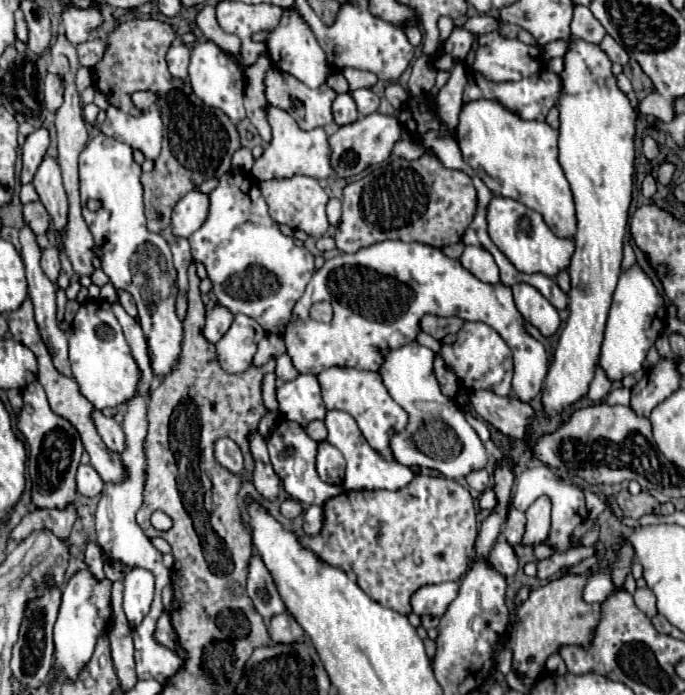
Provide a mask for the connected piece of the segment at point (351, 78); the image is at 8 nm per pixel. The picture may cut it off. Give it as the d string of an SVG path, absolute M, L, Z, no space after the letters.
M345 68L345 70L343 70L343 76L347 78L351 92L353 92L353 90L359 90L359 88L369 88L369 86L373 86L373 84L377 82L377 76L375 76L373 72L367 72L367 70Z

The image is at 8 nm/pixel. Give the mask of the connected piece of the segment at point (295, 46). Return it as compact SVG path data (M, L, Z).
M285 10L281 22L273 30L269 30L269 32L257 32L257 36L253 36L253 40L263 42L267 46L267 54L271 56L273 66L277 62L279 70L289 72L291 76L295 76L297 80L301 80L305 86L319 88L327 80L327 76L329 76L329 64L327 64L325 52L321 50L315 34L307 26L307 22L299 16L299 12Z

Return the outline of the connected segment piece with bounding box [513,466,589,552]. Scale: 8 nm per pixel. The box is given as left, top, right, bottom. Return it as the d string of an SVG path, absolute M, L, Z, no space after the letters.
M539 466L539 468L529 468L519 476L519 484L517 484L517 494L513 498L513 508L525 512L539 496L549 496L553 510L551 510L551 530L549 536L545 540L545 544L549 544L555 552L567 552L569 548L573 548L573 530L583 524L589 516L589 510L585 506L585 494L581 488L567 484L565 480L561 480L553 470L549 470L547 466Z

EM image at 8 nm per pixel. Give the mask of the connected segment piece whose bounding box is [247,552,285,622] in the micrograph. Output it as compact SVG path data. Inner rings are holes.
M253 552L249 560L249 576L247 576L247 594L253 600L257 612L265 618L265 622L271 620L275 614L285 612L285 604L277 592L277 586L265 568L265 562L257 552Z

